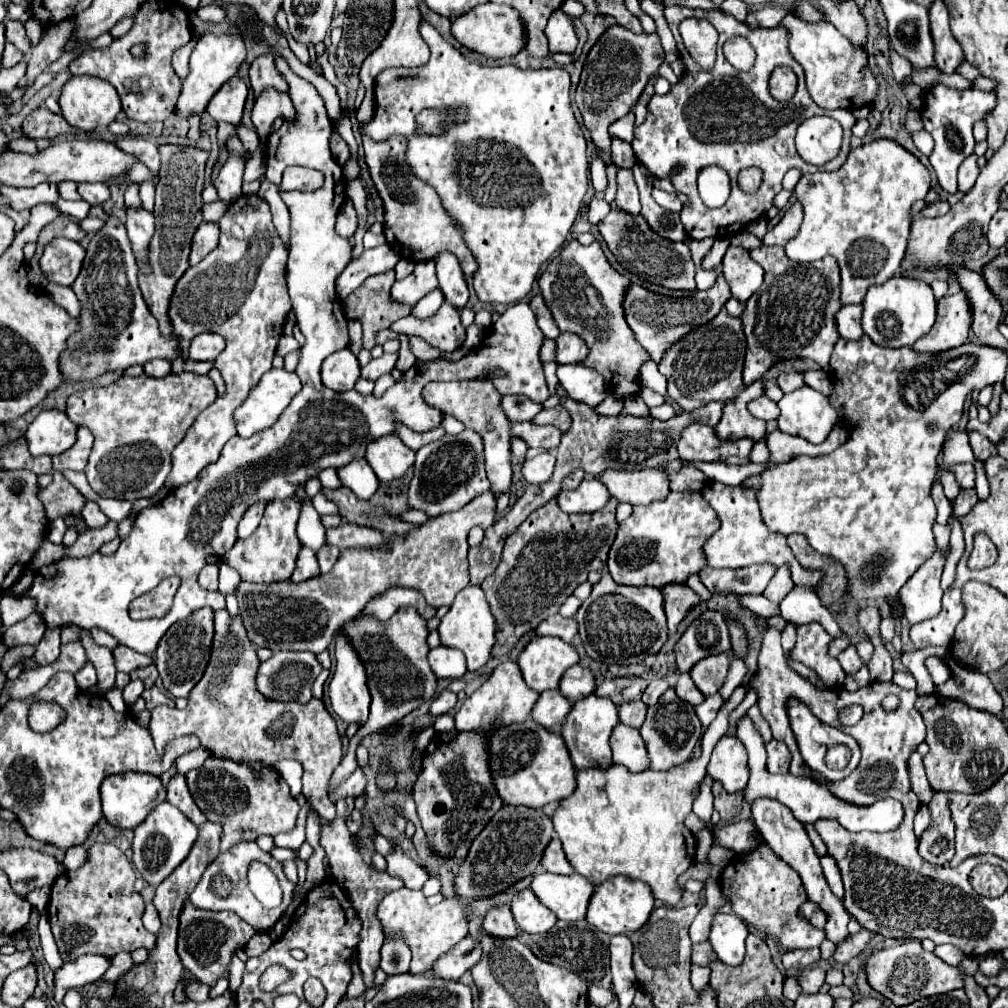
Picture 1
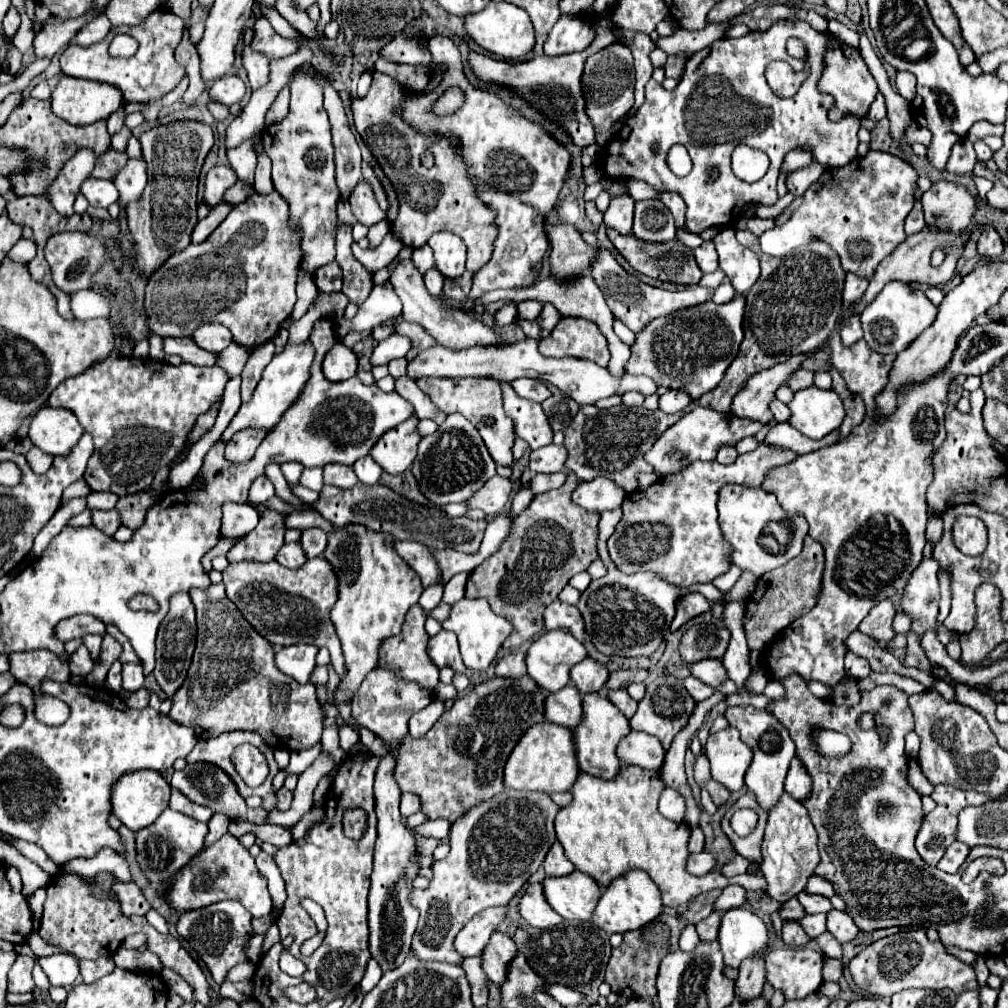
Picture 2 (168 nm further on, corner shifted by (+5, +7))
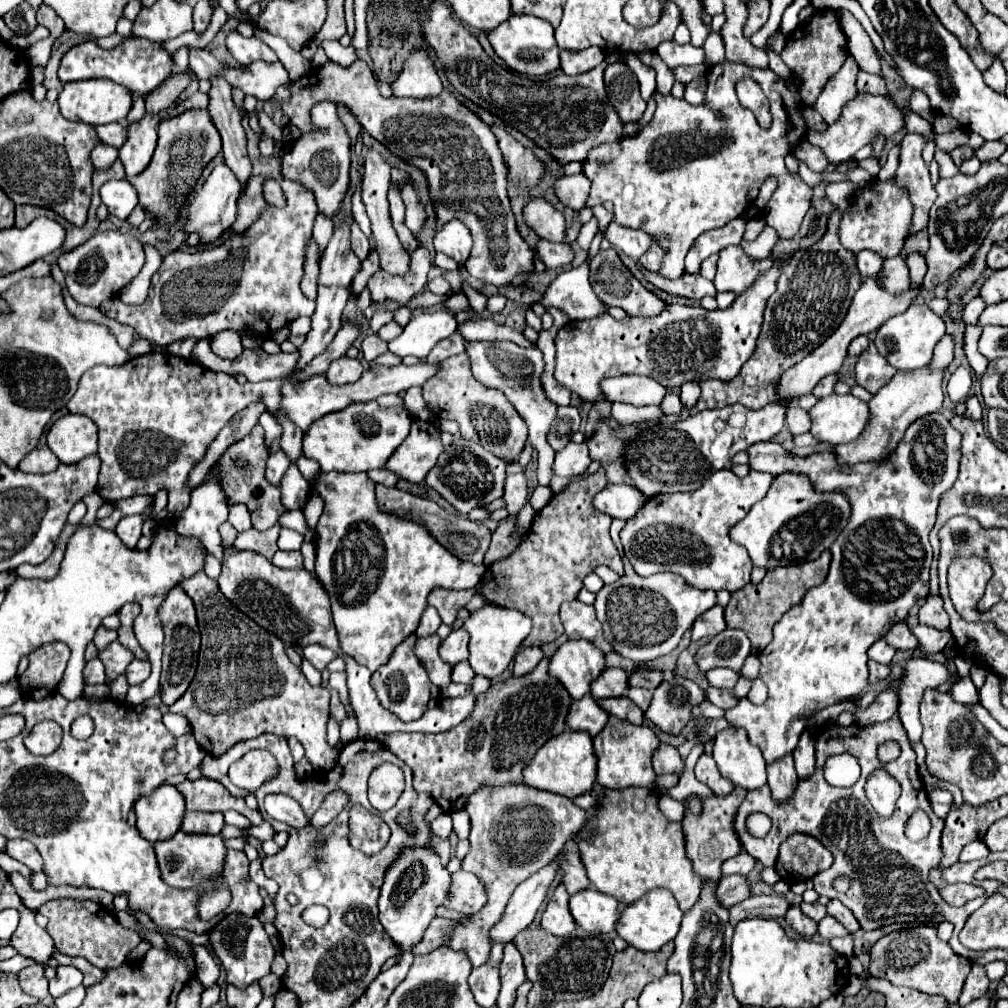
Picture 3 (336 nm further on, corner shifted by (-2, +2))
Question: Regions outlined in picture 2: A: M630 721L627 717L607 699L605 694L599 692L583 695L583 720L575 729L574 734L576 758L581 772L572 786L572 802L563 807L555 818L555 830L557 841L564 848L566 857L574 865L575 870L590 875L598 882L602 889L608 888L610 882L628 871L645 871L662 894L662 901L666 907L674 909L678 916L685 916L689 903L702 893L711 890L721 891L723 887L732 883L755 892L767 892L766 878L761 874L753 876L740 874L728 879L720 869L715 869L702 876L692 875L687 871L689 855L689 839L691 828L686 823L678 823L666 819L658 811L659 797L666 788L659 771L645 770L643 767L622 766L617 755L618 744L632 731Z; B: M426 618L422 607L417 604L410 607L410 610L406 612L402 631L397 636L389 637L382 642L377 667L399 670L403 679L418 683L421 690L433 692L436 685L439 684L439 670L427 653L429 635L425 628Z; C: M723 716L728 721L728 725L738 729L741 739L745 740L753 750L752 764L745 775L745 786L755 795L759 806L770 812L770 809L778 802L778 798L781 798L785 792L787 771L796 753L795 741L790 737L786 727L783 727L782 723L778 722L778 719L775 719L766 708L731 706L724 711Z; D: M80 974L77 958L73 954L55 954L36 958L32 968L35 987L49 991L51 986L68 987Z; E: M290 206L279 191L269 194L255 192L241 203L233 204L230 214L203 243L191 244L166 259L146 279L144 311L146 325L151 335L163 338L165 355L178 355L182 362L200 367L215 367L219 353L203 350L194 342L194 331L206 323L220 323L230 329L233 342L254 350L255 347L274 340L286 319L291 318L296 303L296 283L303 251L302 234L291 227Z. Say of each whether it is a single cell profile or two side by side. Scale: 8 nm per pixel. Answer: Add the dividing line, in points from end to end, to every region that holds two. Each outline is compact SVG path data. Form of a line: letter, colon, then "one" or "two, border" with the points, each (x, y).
A: two, border (622, 766), (618, 773), (610, 779), (594, 776), (588, 772), (581, 772)
B: one
C: one
D: two, border (36, 962), (41, 966), (51, 985)
E: two, border (163, 338), (170, 336), (190, 336), (192, 338)

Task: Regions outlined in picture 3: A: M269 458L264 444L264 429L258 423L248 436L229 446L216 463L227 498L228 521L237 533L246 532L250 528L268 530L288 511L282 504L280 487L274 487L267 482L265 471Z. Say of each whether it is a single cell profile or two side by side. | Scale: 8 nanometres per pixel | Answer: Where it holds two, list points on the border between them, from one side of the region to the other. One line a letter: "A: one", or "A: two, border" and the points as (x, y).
A: two, border (228, 504), (240, 502), (250, 513), (253, 527)

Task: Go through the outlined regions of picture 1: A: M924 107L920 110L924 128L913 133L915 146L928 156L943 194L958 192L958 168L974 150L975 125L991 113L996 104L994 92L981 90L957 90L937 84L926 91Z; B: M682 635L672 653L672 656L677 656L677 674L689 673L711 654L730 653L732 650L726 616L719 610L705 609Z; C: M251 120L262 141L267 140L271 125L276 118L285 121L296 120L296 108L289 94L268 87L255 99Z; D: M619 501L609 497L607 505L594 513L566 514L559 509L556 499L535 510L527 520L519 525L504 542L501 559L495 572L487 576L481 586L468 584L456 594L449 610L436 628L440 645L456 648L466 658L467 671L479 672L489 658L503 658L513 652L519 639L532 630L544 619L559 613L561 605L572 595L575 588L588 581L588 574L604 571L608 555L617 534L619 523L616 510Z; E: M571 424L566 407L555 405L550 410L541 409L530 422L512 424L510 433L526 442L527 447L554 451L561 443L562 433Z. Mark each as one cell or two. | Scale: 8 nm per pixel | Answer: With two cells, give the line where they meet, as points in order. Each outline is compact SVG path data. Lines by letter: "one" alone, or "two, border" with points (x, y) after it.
A: two, border (924, 127), (933, 141), (932, 150), (928, 156)
B: one
C: one
D: two, border (479, 587), (483, 590), (489, 611), (497, 626), (490, 656)
E: two, border (530, 422), (554, 425), (562, 432)

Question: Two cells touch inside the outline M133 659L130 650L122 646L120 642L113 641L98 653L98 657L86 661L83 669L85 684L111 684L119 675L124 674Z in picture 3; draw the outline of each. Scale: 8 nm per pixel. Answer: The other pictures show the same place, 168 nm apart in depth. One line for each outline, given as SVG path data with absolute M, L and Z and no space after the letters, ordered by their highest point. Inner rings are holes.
M113 641L106 646L98 653L98 658L101 659L105 670L104 684L106 685L111 684L119 675L124 674L128 664L134 659L132 652L118 641Z
M96 657L96 658L92 658L89 661L86 661L86 664L83 669L83 675L86 685L88 684L103 685L106 677L101 659Z

